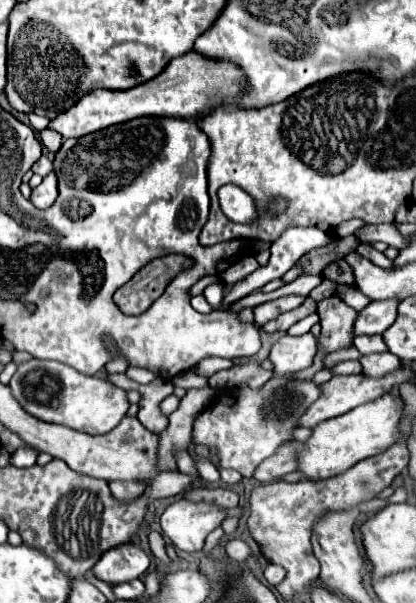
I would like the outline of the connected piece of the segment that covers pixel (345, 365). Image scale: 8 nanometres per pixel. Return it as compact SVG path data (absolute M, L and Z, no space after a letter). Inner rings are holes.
M339 362L335 368L331 368L333 376L349 376L349 374L361 374L359 362Z

